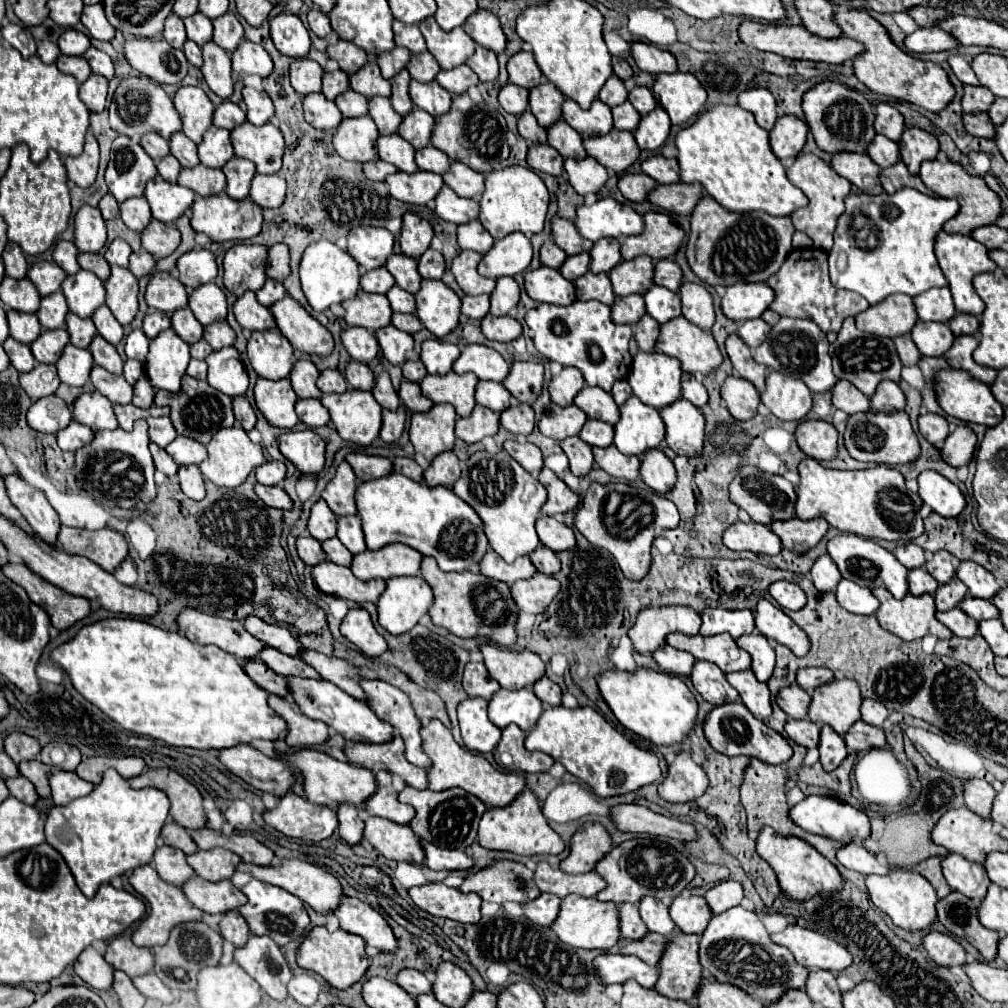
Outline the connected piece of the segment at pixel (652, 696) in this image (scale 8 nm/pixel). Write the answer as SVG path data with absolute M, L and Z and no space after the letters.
M637 669L633 673L607 671L599 675L599 691L615 717L629 731L655 745L675 745L685 741L697 723L697 699L689 687L675 675L667 675L651 669Z

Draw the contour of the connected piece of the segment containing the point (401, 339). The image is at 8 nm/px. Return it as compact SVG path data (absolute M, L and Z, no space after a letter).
M393 325L381 327L377 333L377 341L379 347L383 351L383 357L391 363L391 365L403 365L405 359L411 355L413 351L413 337L405 331L399 331Z

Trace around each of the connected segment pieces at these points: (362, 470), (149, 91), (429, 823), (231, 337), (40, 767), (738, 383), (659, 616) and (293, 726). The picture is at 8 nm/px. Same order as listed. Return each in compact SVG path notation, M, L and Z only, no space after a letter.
M349 453L347 463L353 467L359 483L367 483L371 479L387 477L393 471L393 463L385 457L363 455L363 453Z
M129 77L123 79L113 95L109 105L109 123L121 135L127 137L141 137L145 133L159 133L161 137L169 139L173 133L181 131L181 117L173 105L173 99L149 77Z
M405 785L403 791L399 793L399 801L411 805L417 811L415 819L411 819L409 823L413 833L421 839L433 841L443 849L465 849L467 845L471 845L477 837L481 815L487 811L487 805L479 797L465 793L459 787L447 791L431 791L431 789L413 789Z
M211 323L203 329L203 339L215 349L231 347L235 343L235 331L227 323Z
M35 759L35 761L23 761L23 763L19 763L19 773L23 777L27 777L35 785L39 797L51 797L51 787L49 787L51 767L47 767L39 759Z
M729 375L723 383L723 391L721 391L723 399L727 401L729 413L739 419L739 421L749 421L757 415L757 407L759 407L759 391L747 383L747 379L743 377L733 377Z
M649 607L637 617L637 623L629 629L629 639L641 655L653 655L667 645L669 633L697 635L701 627L701 615L691 607Z
M269 693L269 707L279 713L287 723L287 735L285 743L293 749L299 747L313 747L323 743L329 737L329 727L323 721L313 721L305 717L299 707L289 699L283 699L279 695Z

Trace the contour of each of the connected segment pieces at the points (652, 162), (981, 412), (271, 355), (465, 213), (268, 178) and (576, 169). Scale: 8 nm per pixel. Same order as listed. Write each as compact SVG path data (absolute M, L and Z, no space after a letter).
M653 155L643 161L643 173L653 177L657 183L677 183L679 179L679 165L677 159L665 159L663 155Z
M943 369L939 377L935 379L935 391L939 397L939 405L947 415L953 415L965 423L979 423L985 427L995 427L1003 421L1003 405L993 399L991 389L985 383L979 383L965 371L955 371L955 369Z
M255 331L247 343L247 355L259 377L285 379L293 369L293 347L283 339L281 347L271 347L261 331Z
M443 185L441 193L435 197L435 213L455 225L463 225L479 217L479 203L475 199L459 197L451 191L451 187Z
M255 175L249 197L259 207L277 209L285 201L285 179L281 175Z
M585 157L581 161L565 159L565 171L573 189L583 197L597 193L607 181L607 169L593 157Z

